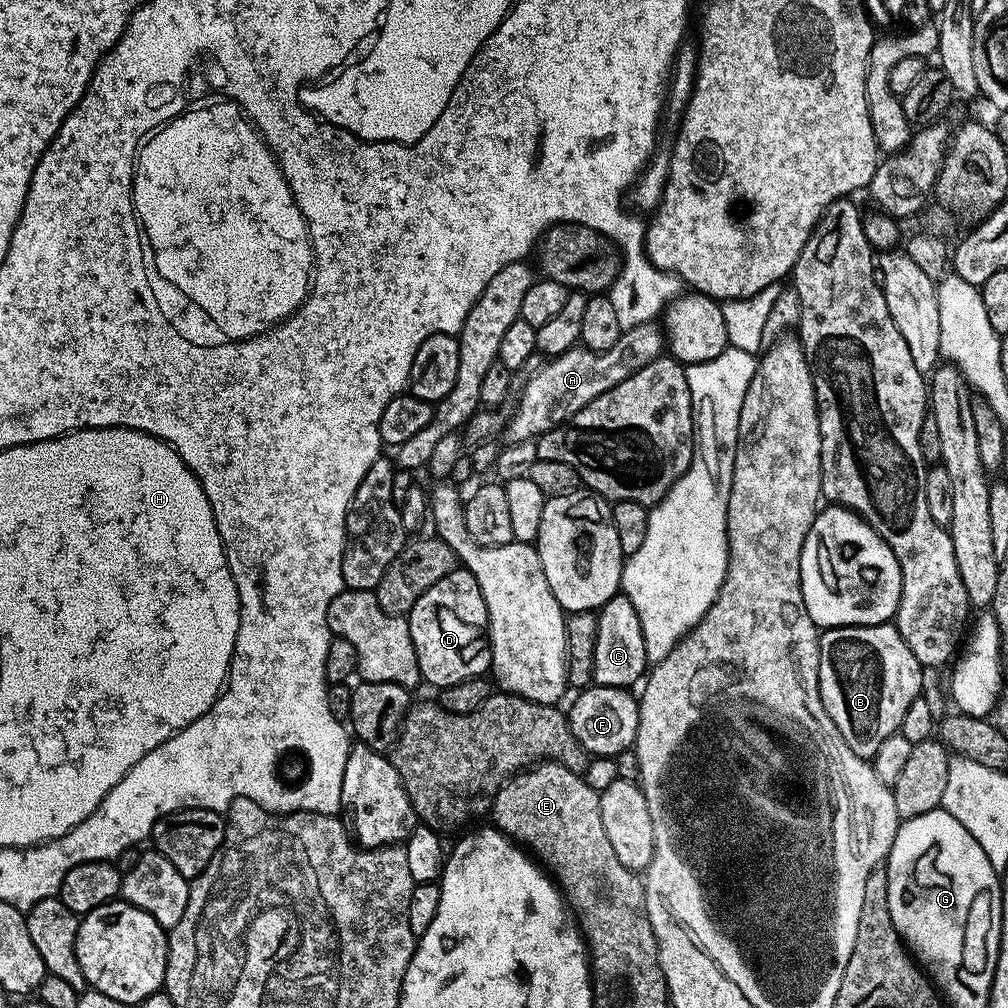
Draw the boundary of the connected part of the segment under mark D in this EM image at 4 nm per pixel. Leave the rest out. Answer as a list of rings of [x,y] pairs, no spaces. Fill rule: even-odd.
[[[457,566],[444,578],[430,586],[420,598],[414,602],[411,612],[406,616],[410,638],[414,642],[414,650],[420,667],[420,679],[426,685],[433,684],[436,690],[454,686],[458,682],[475,680],[483,677],[492,666],[492,650],[488,647],[488,637],[485,635],[488,626],[488,611],[482,598],[482,590],[470,574],[470,570]]]

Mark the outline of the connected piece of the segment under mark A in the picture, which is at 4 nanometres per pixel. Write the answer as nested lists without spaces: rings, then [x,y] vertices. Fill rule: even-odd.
[[[653,322],[623,329],[618,342],[614,342],[614,346],[610,346],[610,350],[605,352],[591,352],[588,348],[577,346],[568,352],[563,352],[560,356],[551,357],[544,362],[544,365],[540,364],[535,369],[529,382],[518,395],[518,399],[515,401],[515,412],[503,430],[503,439],[506,438],[505,441],[508,444],[536,440],[543,432],[568,423],[574,414],[578,414],[578,410],[582,410],[587,404],[594,402],[594,398],[598,398],[598,394],[606,394],[606,390],[618,386],[618,382],[626,382],[626,378],[630,378],[630,374],[642,370],[642,366],[646,366],[651,360],[657,360],[665,348],[663,327],[659,323]]]

